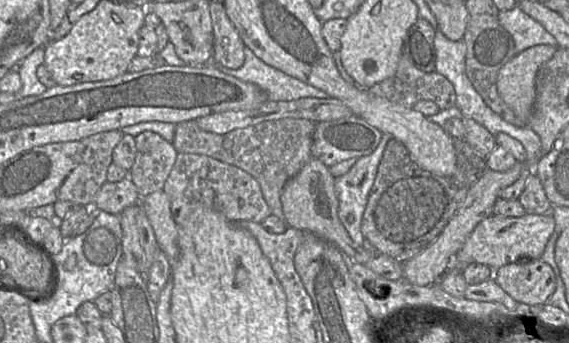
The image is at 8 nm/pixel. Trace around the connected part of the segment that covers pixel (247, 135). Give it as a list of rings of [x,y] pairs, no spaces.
[[[284,118],[216,134],[202,130],[196,120],[189,120],[176,124],[172,145],[177,153],[206,155],[249,173],[259,183],[272,214],[286,222],[281,192],[285,184],[312,158],[311,146],[316,124],[308,119]]]

